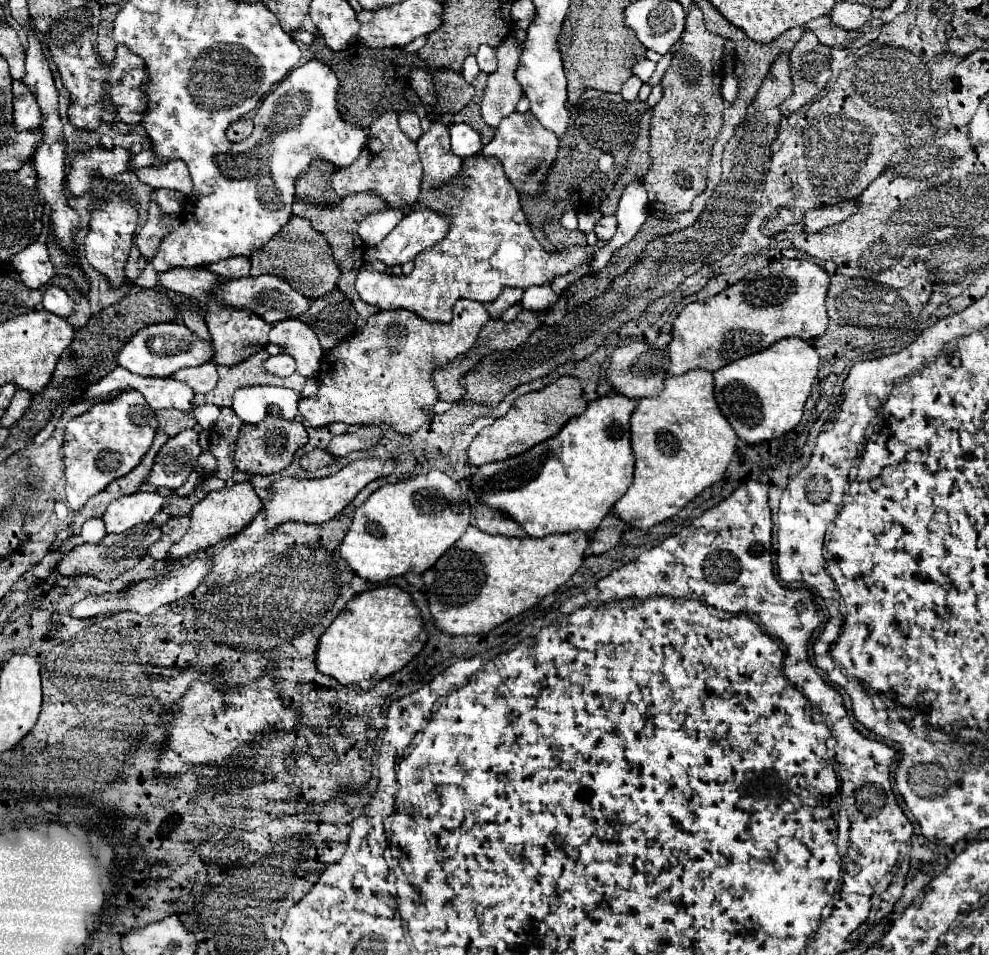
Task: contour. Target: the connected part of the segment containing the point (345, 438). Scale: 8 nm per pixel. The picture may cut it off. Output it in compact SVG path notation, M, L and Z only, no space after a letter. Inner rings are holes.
M356 427L354 433L344 433L334 437L328 451L334 457L344 457L348 453L374 447L382 437L384 437L384 431L380 427ZM358 429L366 429L366 431L358 431Z

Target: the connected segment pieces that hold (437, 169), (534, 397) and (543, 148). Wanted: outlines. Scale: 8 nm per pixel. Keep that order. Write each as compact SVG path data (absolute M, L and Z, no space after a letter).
M432 121L430 129L422 133L416 145L418 145L418 155L424 167L422 189L438 187L440 183L460 173L462 159L452 153L448 127L442 125L440 121Z
M570 375L560 377L558 381L546 385L540 391L522 395L520 399L514 401L512 409L504 417L496 419L494 425L490 425L478 433L478 437L472 441L472 445L468 449L470 463L480 467L484 463L494 463L494 461L502 461L502 459L520 455L520 453L532 449L534 445L554 437L566 425L566 421L582 415L584 409L586 409L586 401L582 397L582 387L580 387L578 379L570 377Z
M514 111L512 115L504 117L496 129L494 139L480 151L484 157L498 157L508 181L514 185L514 189L520 195L530 195L536 197L542 193L542 185L552 169L552 163L556 159L556 151L558 151L558 137L544 129L538 119L532 113L518 113Z

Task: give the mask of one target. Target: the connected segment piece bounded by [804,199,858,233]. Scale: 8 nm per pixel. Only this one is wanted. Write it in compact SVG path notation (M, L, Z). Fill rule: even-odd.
M846 199L846 201L842 201L842 203L836 203L836 205L824 207L824 209L812 209L812 211L808 211L808 213L804 215L806 231L808 231L808 233L816 233L818 229L836 225L836 223L848 219L850 215L854 215L856 209L858 209L856 199Z

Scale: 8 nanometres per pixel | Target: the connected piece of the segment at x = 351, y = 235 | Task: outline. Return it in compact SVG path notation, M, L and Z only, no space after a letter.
M356 193L356 195L350 195L350 197L342 197L340 203L334 203L334 205L312 205L312 203L304 203L304 201L296 201L294 203L294 215L300 215L300 217L306 217L314 229L322 231L324 237L330 241L330 247L334 251L334 259L338 259L340 263L340 269L342 269L342 277L338 281L338 289L342 293L346 293L346 297L350 297L350 301L354 303L356 311L358 311L358 321L356 321L356 331L360 331L364 325L366 325L366 319L374 313L378 313L378 309L374 309L372 305L366 305L356 289L354 289L354 281L356 281L356 273L360 271L360 267L364 265L364 251L366 251L366 245L362 243L362 239L356 235L356 229L358 229L358 223L364 215L372 213L372 211L378 211L378 209L384 209L386 207L386 201L382 201L382 197L376 197L376 193Z

